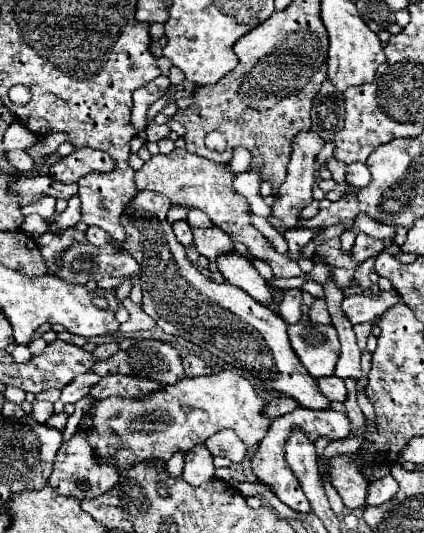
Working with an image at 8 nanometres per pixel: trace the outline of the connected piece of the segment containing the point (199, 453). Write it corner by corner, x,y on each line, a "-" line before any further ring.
205,447
193,449
189,457
185,457
185,469
183,469
183,479
189,485
201,485
213,477
215,467
213,467
213,455

